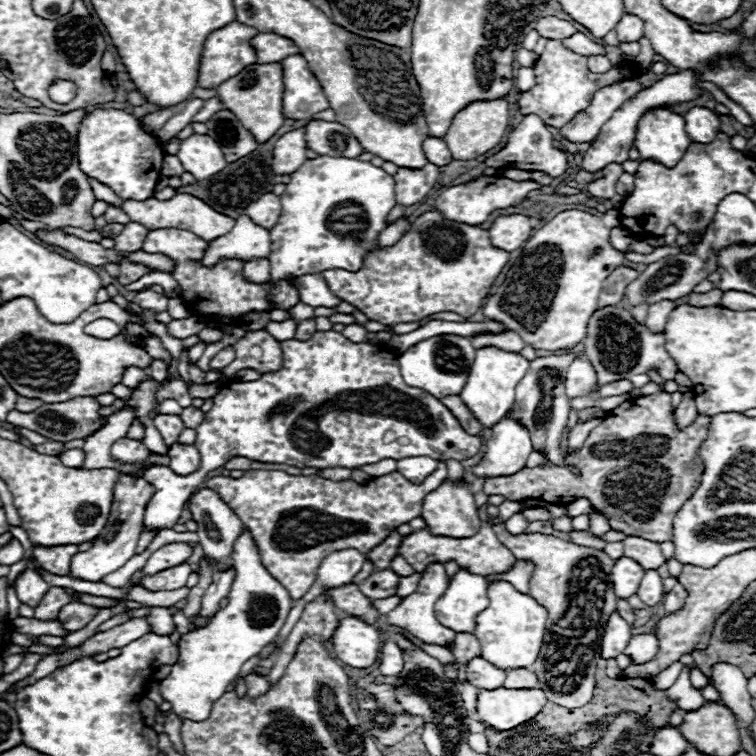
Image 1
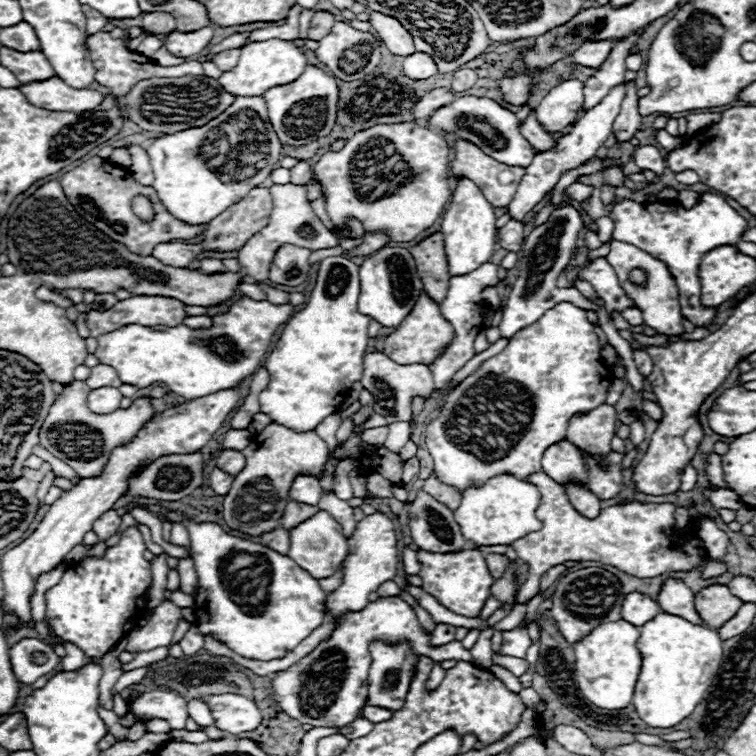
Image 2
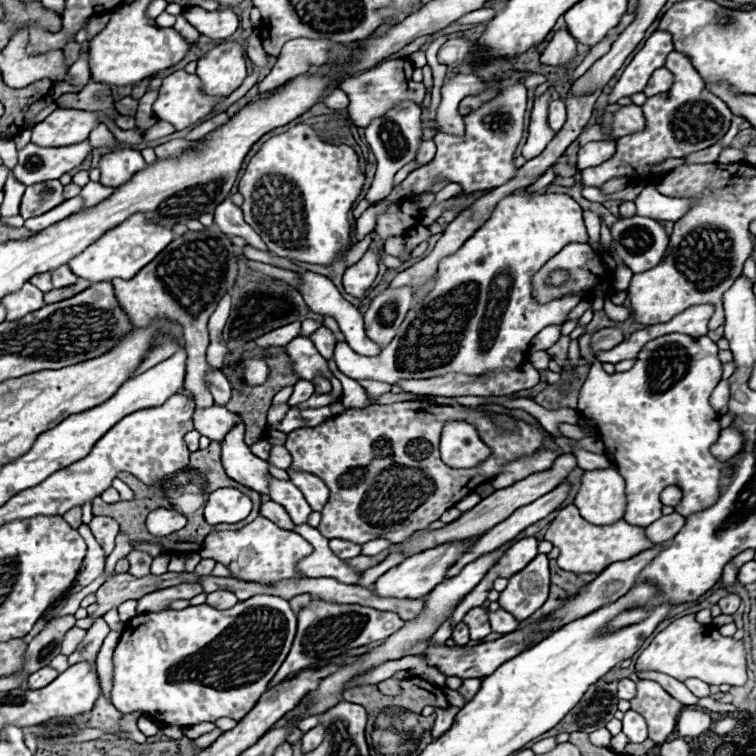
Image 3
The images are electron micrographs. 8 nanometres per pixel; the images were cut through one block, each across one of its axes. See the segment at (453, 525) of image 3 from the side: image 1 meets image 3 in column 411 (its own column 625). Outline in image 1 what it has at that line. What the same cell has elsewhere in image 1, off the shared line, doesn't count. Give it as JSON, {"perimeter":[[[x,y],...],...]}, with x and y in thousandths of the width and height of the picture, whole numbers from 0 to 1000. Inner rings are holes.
{"perimeter":[[[831,709],[825,714],[825,735],[841,741],[852,754],[870,754],[881,743],[868,717],[844,709]]]}

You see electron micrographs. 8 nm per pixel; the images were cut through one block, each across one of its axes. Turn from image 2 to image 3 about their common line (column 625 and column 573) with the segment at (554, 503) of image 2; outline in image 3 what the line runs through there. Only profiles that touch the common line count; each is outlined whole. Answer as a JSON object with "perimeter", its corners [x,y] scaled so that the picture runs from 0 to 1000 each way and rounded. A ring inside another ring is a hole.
{"perimeter":[[[759,667],[741,675],[741,680],[728,690],[725,704],[720,709],[725,717],[730,717],[735,725],[741,725],[741,735],[735,738],[738,749],[743,754],[770,759],[770,757],[796,757],[796,751],[807,749],[810,743],[828,741],[833,735],[841,735],[844,730],[862,725],[865,720],[854,712],[852,698],[833,696],[825,688],[817,688],[807,696],[786,696],[775,690],[765,672]]]}

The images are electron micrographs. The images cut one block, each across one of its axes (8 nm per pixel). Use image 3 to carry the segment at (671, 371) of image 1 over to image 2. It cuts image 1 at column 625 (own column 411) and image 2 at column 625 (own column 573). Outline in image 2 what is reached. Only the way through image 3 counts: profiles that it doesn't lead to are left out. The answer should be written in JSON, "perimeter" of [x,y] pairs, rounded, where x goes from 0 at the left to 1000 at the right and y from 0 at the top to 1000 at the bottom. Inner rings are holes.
{"perimeter":[[[929,257],[918,275],[905,278],[899,270],[878,267],[839,267],[820,265],[810,272],[807,288],[812,291],[810,315],[860,333],[889,357],[898,385],[903,418],[919,431],[934,434],[947,418],[947,407],[927,402],[927,377],[923,368],[926,344],[934,333],[950,325],[972,324],[989,302],[987,291],[950,257]],[[798,341],[788,343],[778,354],[770,354],[765,370],[780,373],[791,392],[799,397],[799,407],[807,421],[810,413],[820,415],[828,407],[839,407],[839,399],[820,380],[812,356],[807,351],[798,351]]]}

